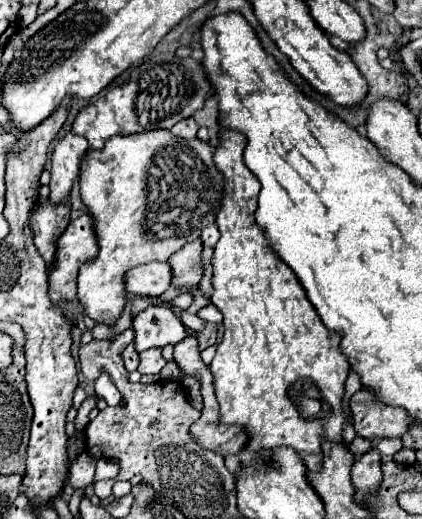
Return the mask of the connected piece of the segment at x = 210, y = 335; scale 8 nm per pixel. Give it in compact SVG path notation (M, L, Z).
M206 324L198 334L196 334L196 340L198 340L198 348L200 350L206 350L208 346L212 346L216 342L216 324Z

